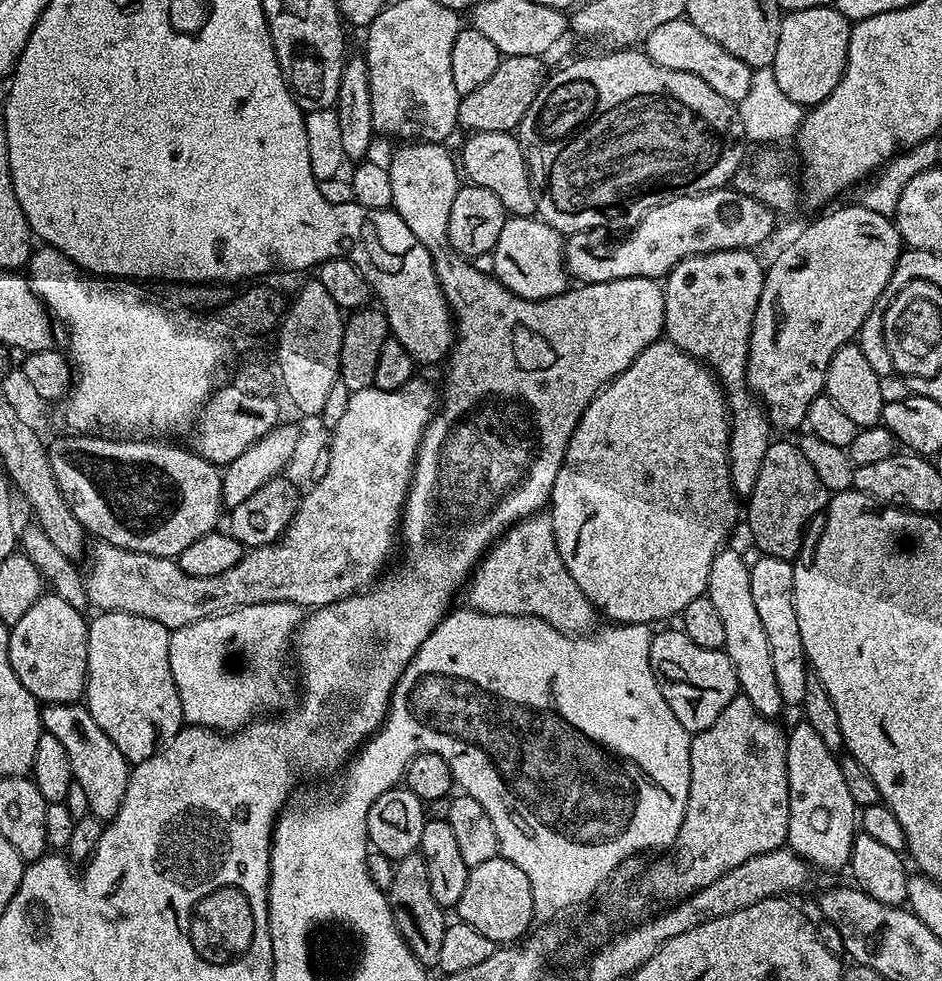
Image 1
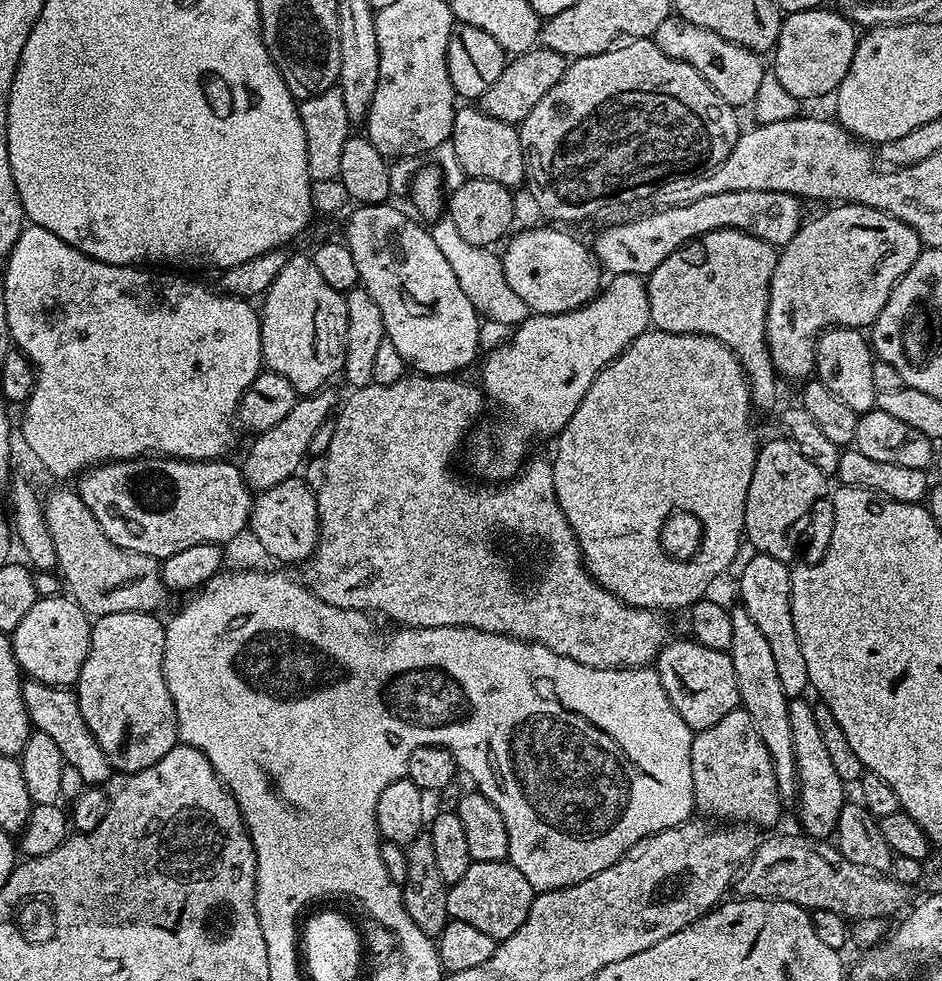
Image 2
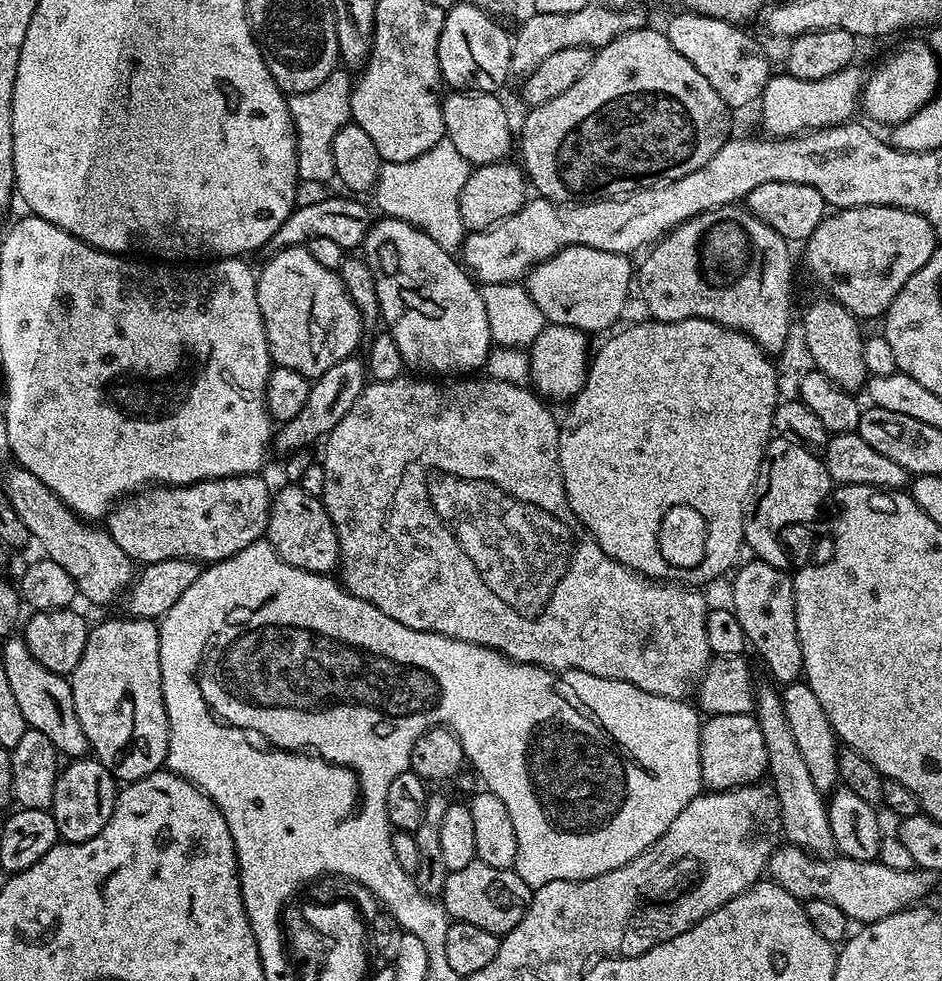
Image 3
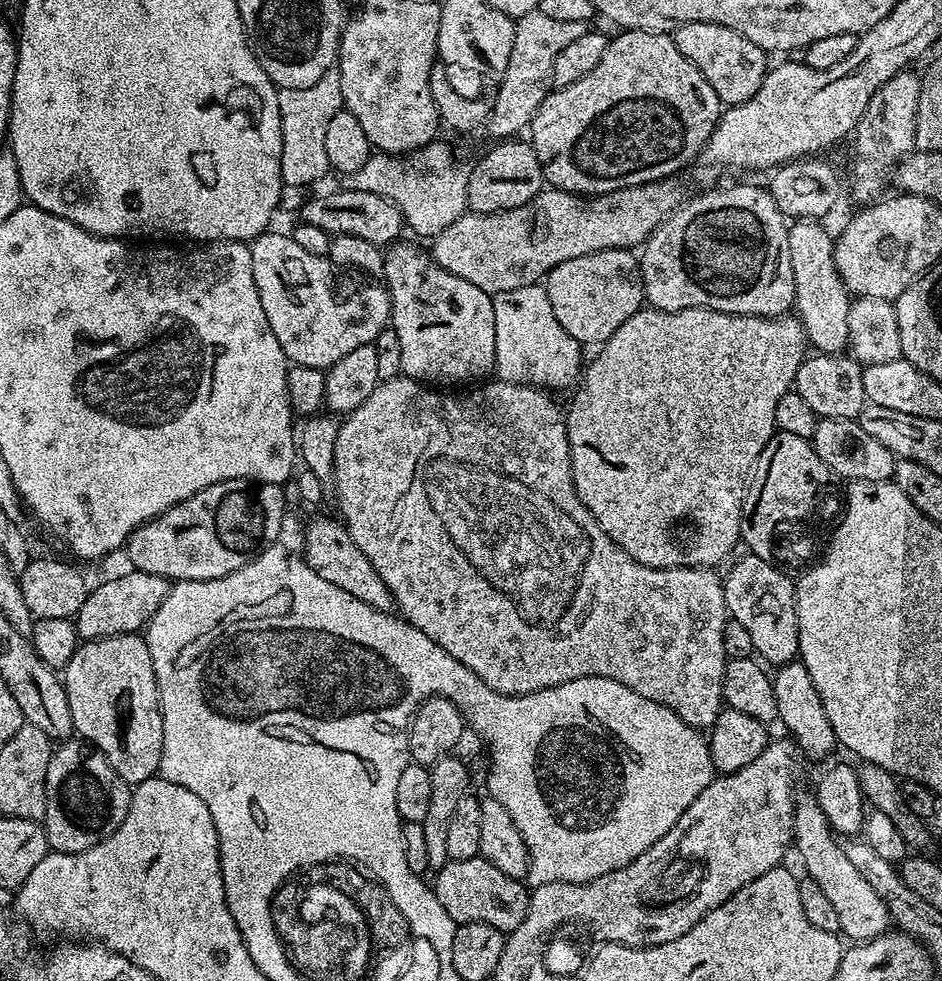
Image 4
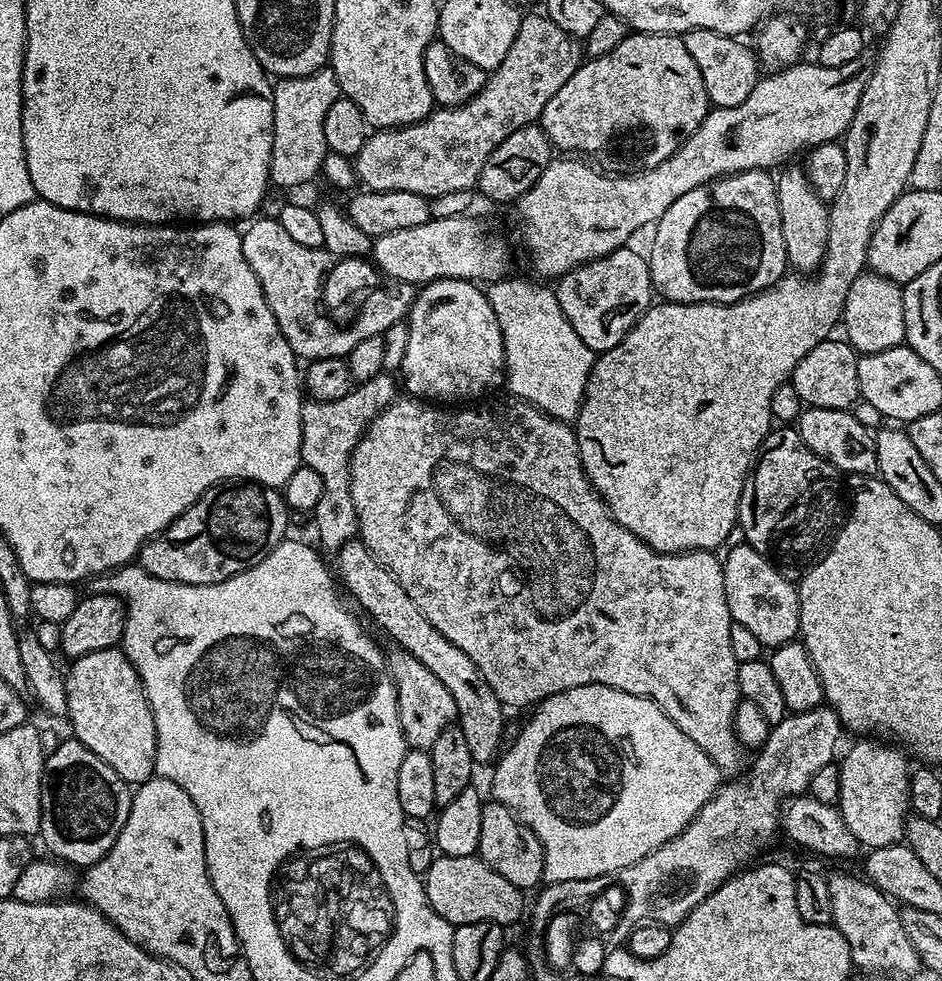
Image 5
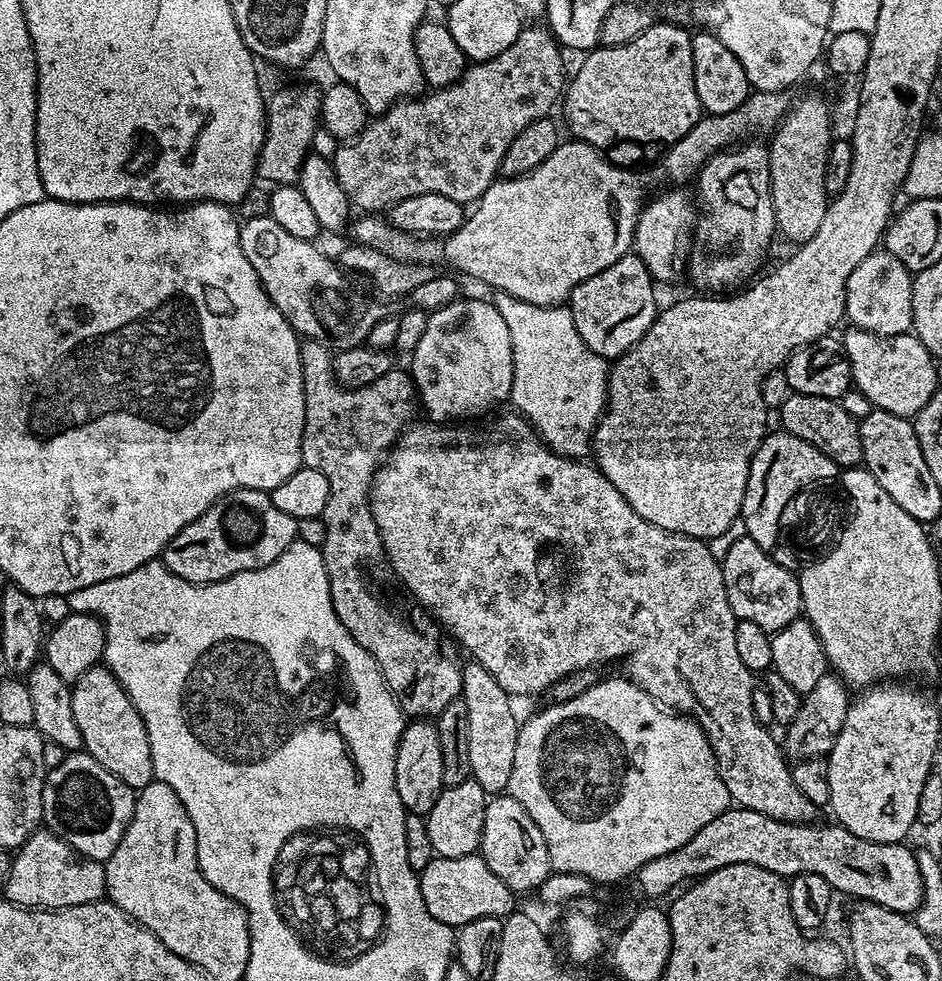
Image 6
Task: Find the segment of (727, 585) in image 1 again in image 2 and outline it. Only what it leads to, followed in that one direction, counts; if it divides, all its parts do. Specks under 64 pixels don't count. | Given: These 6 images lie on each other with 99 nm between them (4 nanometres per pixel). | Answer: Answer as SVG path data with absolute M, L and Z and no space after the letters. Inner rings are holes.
M742 606L731 609L730 631L734 633L730 637L728 647L728 657L734 662L734 674L738 674L738 694L740 695L740 707L754 721L754 730L758 730L762 742L766 742L766 750L770 750L770 762L774 762L774 778L778 782L778 794L781 801L795 801L798 796L800 780L796 777L796 755L794 754L794 734L790 730L790 710L788 709L789 697L786 690L782 690L782 681L778 679L778 669L774 662L774 657L770 651L770 646L763 636L762 630L754 622L750 614Z

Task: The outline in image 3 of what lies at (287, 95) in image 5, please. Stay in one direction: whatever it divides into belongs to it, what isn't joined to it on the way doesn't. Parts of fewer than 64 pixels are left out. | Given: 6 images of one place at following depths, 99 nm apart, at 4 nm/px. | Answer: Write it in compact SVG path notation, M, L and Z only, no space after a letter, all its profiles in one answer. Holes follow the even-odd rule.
M337 66L314 90L294 92L287 97L292 125L296 131L296 174L308 184L324 184L336 180L334 170L334 134L352 120L352 86L354 76L349 69Z

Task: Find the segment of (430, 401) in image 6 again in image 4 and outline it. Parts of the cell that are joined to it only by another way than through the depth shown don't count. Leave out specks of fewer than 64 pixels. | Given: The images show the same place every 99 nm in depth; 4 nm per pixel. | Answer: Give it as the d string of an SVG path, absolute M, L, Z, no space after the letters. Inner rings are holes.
M393 242L387 245L382 277L388 289L388 297L392 300L390 326L398 334L398 343L402 346L401 373L421 382L476 379L479 381L487 377L496 367L492 297L478 290L474 282L466 282L466 278L458 278L450 274L450 270L438 266L438 262L433 260L425 249L423 252L416 244L404 243Z

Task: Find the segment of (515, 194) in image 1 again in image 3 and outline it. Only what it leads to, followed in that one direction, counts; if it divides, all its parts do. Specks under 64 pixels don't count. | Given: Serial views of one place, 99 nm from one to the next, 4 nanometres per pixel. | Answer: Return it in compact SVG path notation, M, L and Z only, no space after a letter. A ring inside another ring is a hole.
M452 90L440 101L444 135L454 150L466 158L469 166L498 164L509 159L508 151L514 148L514 128L508 121L508 112L495 92Z

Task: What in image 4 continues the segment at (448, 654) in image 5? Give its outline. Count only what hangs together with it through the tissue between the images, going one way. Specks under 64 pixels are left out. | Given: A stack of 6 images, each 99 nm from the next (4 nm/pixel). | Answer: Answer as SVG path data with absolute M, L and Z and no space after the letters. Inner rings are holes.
M320 516L308 524L304 532L304 552L302 558L318 574L318 578L326 578L330 586L338 586L338 590L346 590L346 594L354 594L366 606L374 606L374 610L391 613L394 605L390 590L386 590L386 582L378 578L378 572L370 566L370 560L358 546L354 546L354 538L344 528L339 519L331 520L328 516Z

